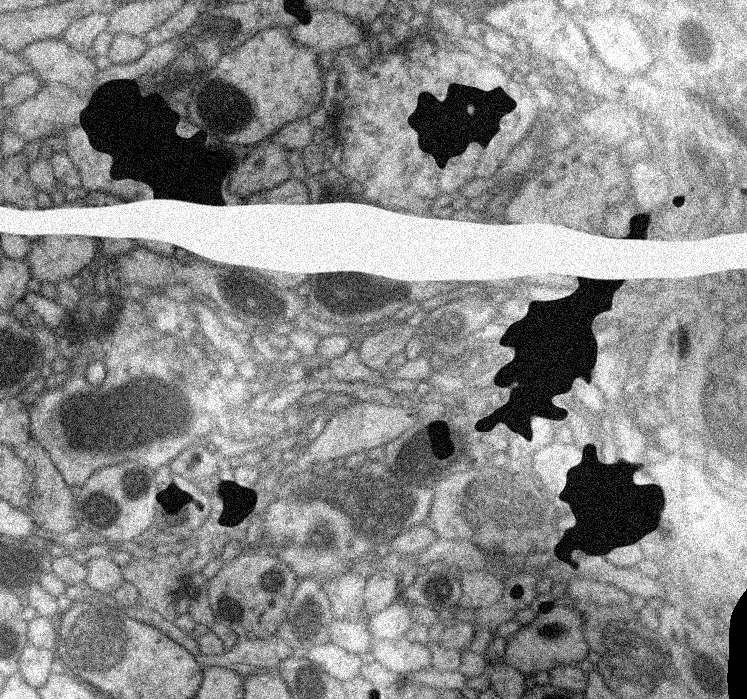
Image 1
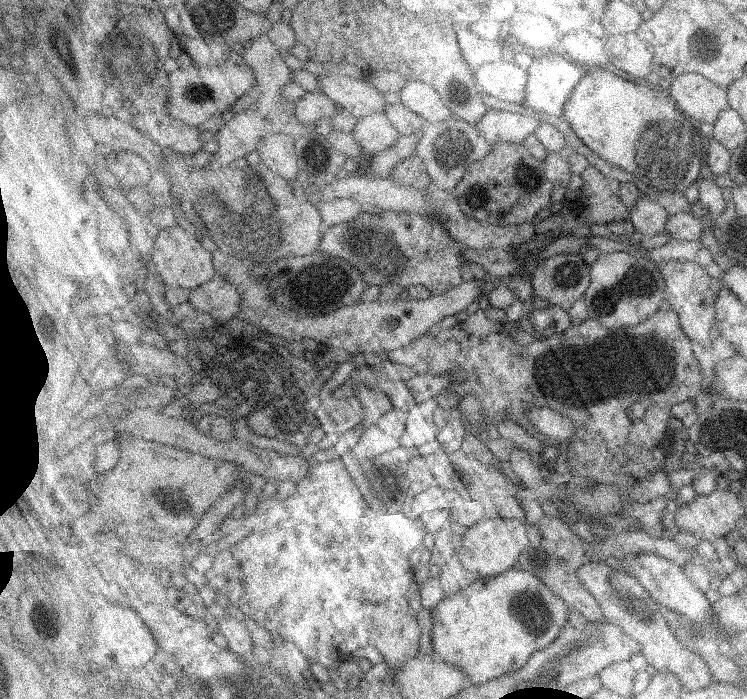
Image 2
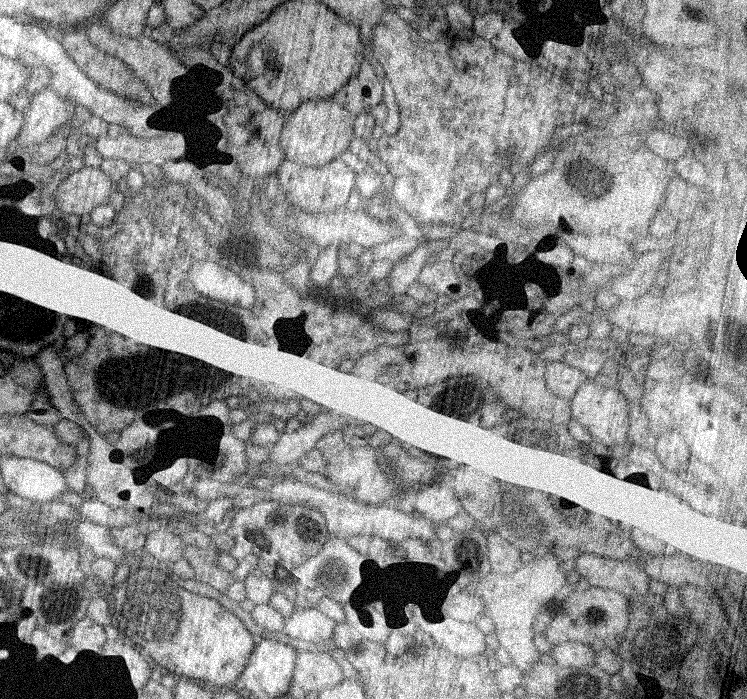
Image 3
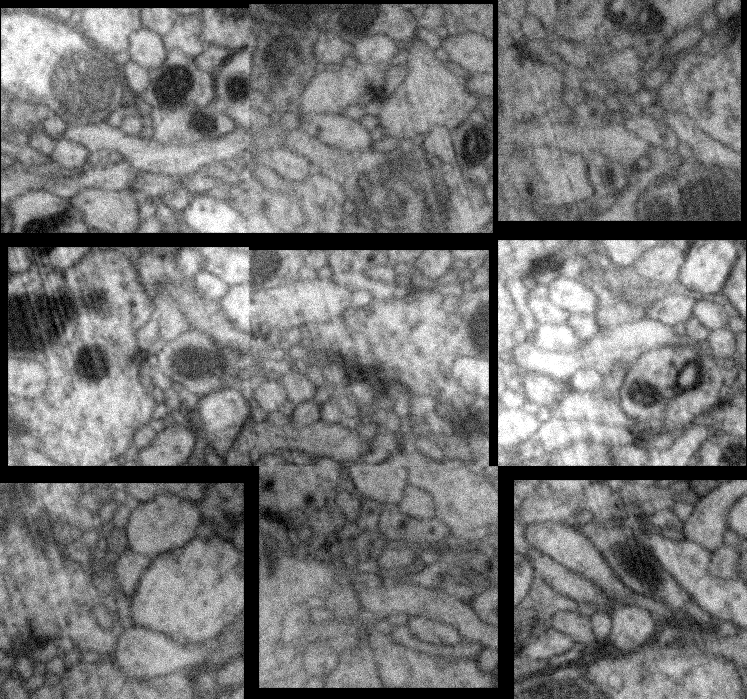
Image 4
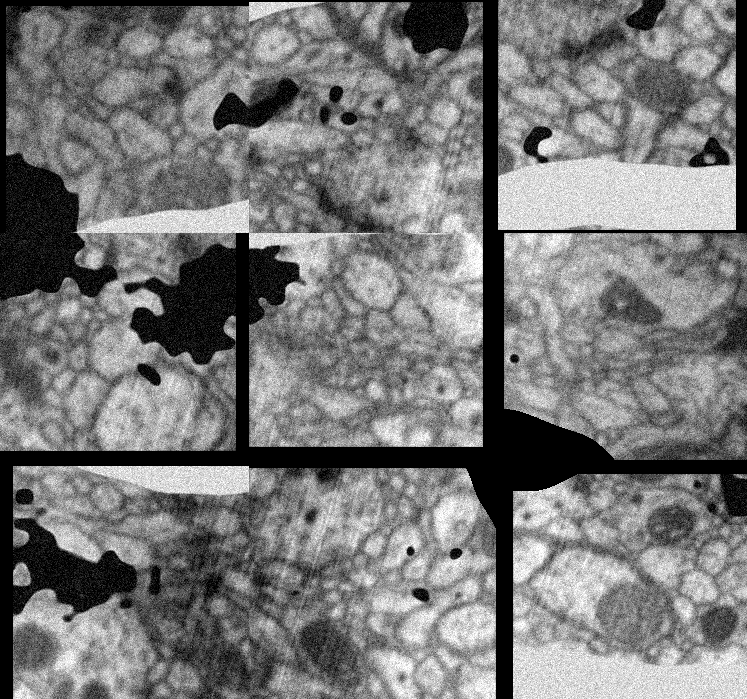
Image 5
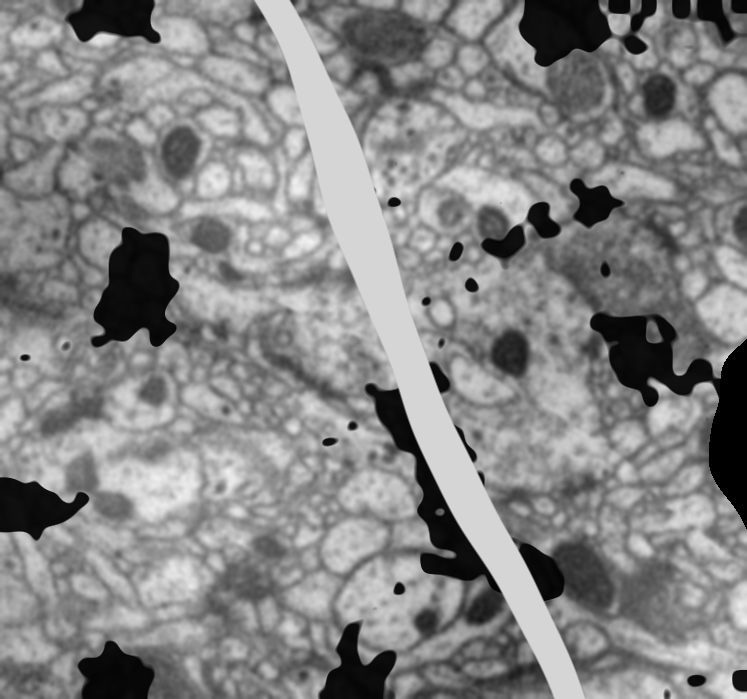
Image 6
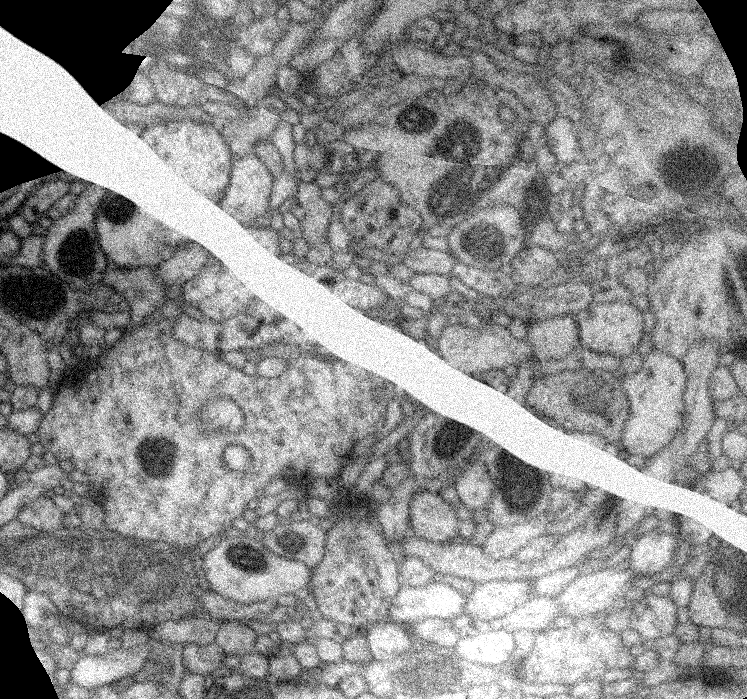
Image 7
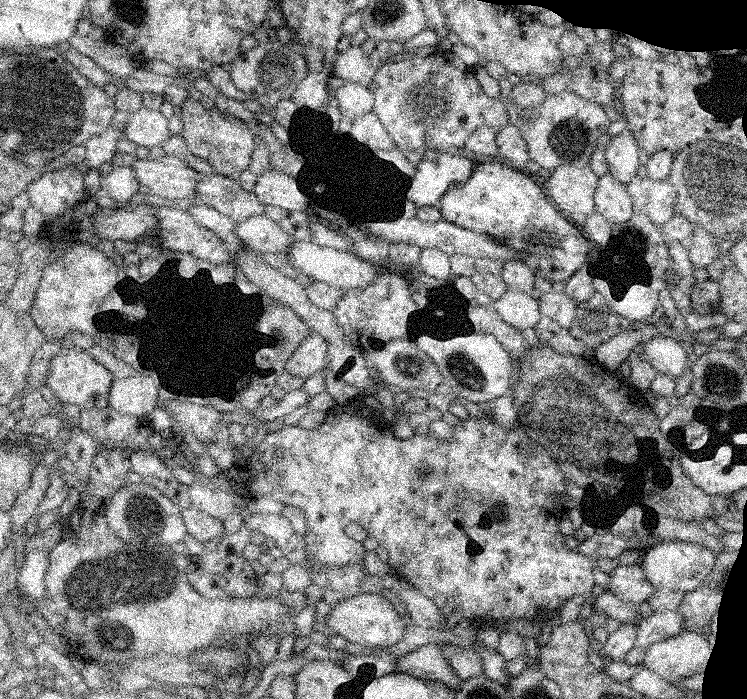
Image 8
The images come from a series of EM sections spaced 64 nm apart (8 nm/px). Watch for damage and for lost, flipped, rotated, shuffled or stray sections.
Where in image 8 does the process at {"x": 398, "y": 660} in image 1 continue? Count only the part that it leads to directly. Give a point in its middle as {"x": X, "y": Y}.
{"x": 175, "y": 179}

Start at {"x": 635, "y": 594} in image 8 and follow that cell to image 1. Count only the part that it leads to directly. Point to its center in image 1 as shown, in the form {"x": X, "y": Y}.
{"x": 60, "y": 251}

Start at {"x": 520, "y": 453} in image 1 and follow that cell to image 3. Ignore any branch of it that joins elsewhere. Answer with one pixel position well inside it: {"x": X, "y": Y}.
{"x": 561, "y": 379}

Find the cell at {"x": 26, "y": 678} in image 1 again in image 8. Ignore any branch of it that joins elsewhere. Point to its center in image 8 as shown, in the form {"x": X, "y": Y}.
{"x": 615, "y": 202}

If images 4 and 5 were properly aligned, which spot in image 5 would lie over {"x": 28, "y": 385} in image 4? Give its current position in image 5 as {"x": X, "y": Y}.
{"x": 260, "y": 487}

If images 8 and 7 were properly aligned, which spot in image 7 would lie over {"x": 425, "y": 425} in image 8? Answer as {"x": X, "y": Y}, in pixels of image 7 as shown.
{"x": 259, "y": 498}

